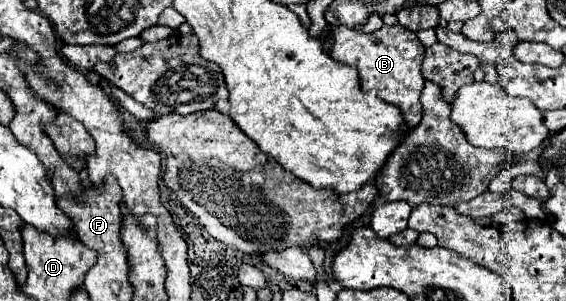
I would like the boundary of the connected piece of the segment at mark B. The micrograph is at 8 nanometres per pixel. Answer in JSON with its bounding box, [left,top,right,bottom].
[325,25,425,127]

